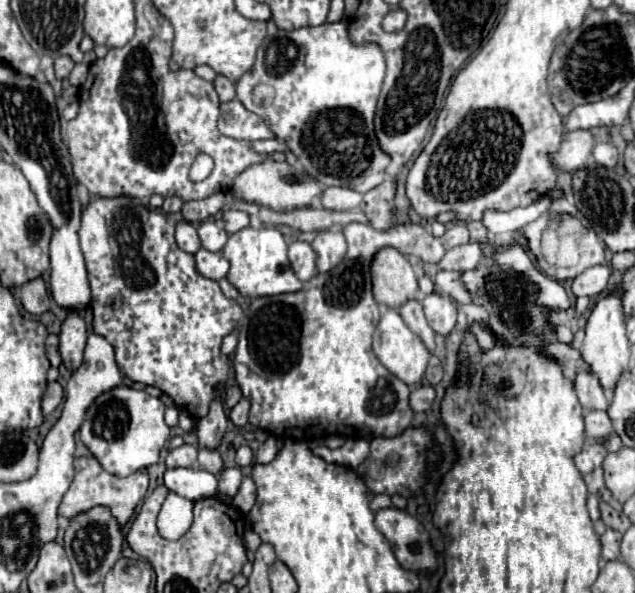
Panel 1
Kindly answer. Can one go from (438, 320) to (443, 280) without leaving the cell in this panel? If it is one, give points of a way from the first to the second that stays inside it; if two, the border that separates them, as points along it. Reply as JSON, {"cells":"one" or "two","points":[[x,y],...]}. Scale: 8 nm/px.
{"cells":"two","points":[[436,291],[449,295],[458,304]]}

